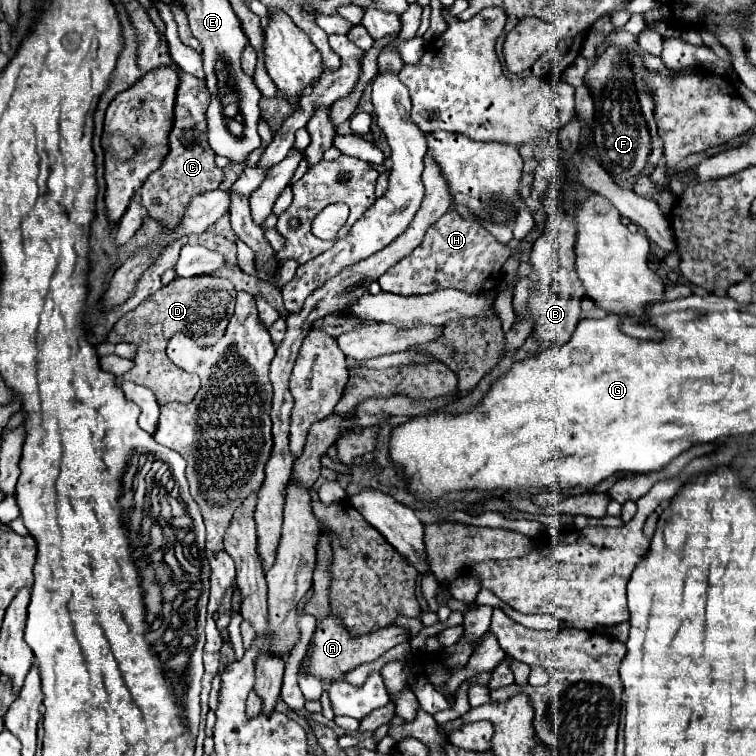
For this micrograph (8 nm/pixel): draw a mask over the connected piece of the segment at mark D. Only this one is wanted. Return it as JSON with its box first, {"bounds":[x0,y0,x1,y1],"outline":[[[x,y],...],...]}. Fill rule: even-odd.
{"bounds":[107,276,235,406],"outline":[[[193,276],[193,278],[175,278],[169,286],[163,286],[153,294],[153,298],[145,300],[141,306],[133,308],[113,326],[107,340],[111,344],[117,342],[135,342],[139,346],[137,356],[133,358],[135,366],[123,374],[123,380],[149,386],[159,406],[167,402],[191,402],[199,390],[197,374],[189,374],[181,368],[171,368],[171,360],[165,352],[167,342],[175,332],[185,332],[191,338],[221,338],[225,334],[225,326],[233,316],[233,298],[235,288],[227,278],[217,276]]]}

